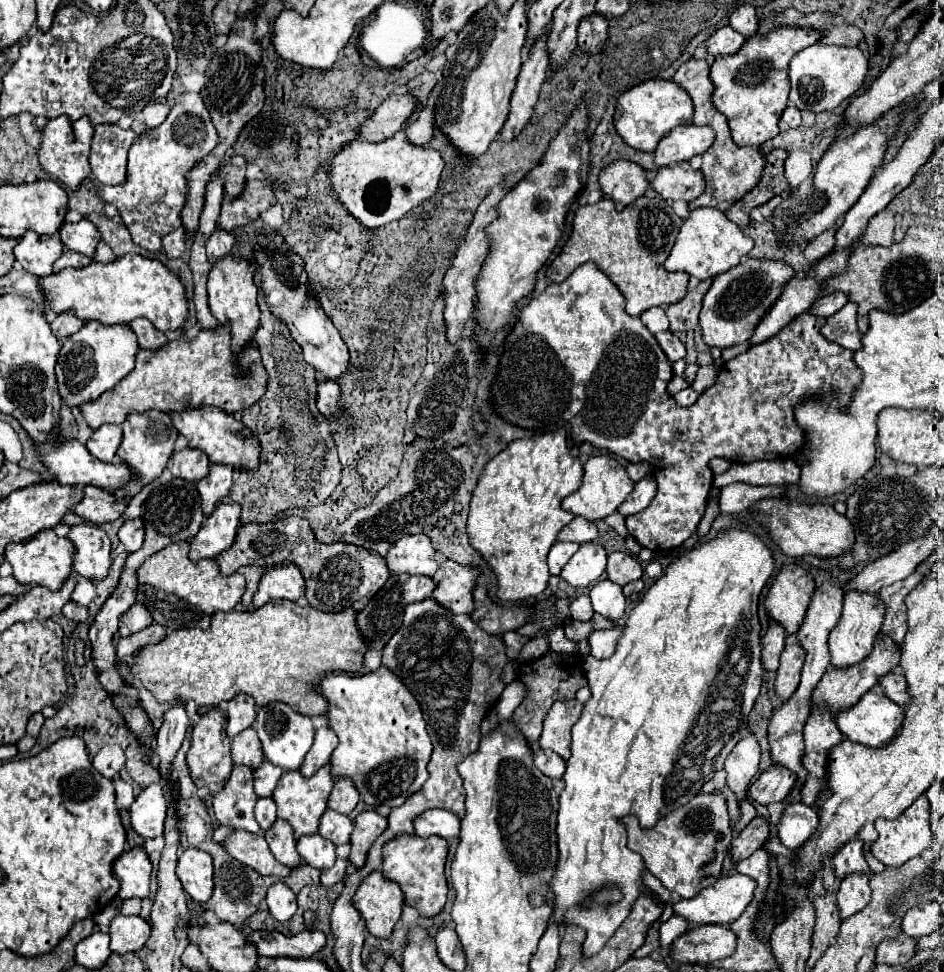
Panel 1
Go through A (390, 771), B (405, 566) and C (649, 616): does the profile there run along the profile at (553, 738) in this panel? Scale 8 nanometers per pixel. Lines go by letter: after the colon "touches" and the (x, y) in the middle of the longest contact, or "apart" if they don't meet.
A: apart
B: apart
C: touches (571, 736)

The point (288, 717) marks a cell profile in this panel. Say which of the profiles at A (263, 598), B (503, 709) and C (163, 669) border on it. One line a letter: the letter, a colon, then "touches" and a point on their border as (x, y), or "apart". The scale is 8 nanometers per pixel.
A: apart
B: apart
C: touches (286, 706)

